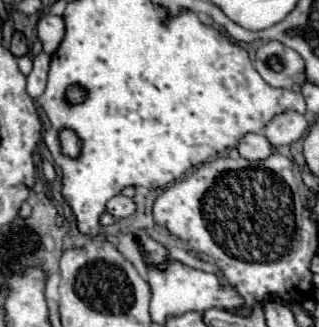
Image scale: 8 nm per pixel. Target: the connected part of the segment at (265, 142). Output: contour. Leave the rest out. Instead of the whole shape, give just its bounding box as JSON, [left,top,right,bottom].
[239,133,273,161]

